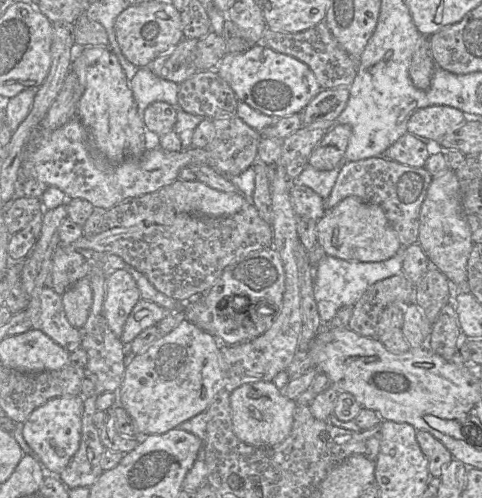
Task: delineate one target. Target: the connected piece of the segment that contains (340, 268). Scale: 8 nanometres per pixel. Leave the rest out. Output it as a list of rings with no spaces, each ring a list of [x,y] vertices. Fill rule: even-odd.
[[[402,246],[393,257],[380,262],[347,261],[325,255],[313,269],[314,297],[322,322],[330,321],[341,307],[355,305],[374,283],[401,273],[405,248]]]

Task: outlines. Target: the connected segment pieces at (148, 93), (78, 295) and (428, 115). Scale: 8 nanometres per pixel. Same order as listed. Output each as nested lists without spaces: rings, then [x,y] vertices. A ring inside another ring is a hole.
[[[148,68],[138,69],[130,81],[130,88],[141,117],[144,110],[154,102],[166,102],[179,109],[179,84],[157,77]]]
[[[83,278],[69,287],[61,296],[69,323],[80,329],[86,323],[93,303],[90,280]]]
[[[434,105],[416,110],[408,120],[407,131],[422,140],[438,142],[465,121],[466,116],[461,110]]]

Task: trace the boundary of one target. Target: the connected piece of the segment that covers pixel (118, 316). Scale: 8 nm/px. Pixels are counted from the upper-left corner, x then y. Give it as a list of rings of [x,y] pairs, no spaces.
[[[127,270],[109,272],[105,282],[103,312],[110,329],[120,339],[128,316],[140,299],[139,288]]]

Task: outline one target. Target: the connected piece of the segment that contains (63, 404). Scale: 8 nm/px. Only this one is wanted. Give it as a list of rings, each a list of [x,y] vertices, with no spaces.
[[[81,395],[52,398],[36,408],[22,426],[24,440],[51,475],[59,476],[79,448],[83,401]]]

